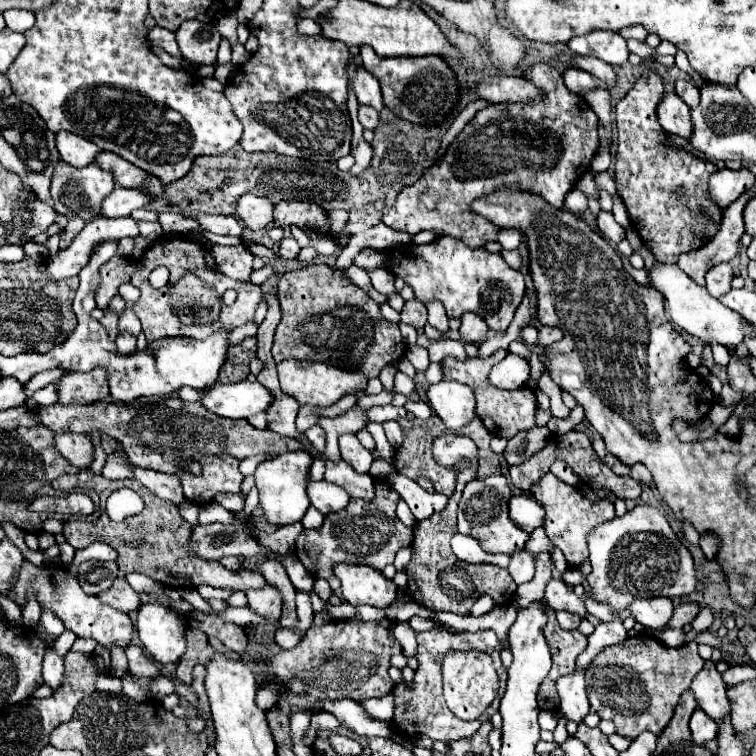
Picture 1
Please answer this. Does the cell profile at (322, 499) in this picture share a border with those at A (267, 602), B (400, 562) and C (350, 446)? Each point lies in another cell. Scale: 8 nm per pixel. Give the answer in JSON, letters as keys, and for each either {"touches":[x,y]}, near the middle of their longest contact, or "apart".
{"A":"apart","B":"apart","C":"apart"}

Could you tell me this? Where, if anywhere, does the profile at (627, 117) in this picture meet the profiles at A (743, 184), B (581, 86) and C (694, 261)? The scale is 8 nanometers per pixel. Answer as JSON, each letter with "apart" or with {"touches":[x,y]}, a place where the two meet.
{"A":{"touches":[707,184]},"B":"apart","C":{"touches":[706,242]}}

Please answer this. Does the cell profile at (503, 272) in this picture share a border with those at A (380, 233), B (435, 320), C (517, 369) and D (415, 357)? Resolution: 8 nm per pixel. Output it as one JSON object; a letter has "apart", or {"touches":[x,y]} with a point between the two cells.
{"A":{"touches":[396,246]},"B":{"touches":[441,304]},"C":"apart","D":"apart"}

